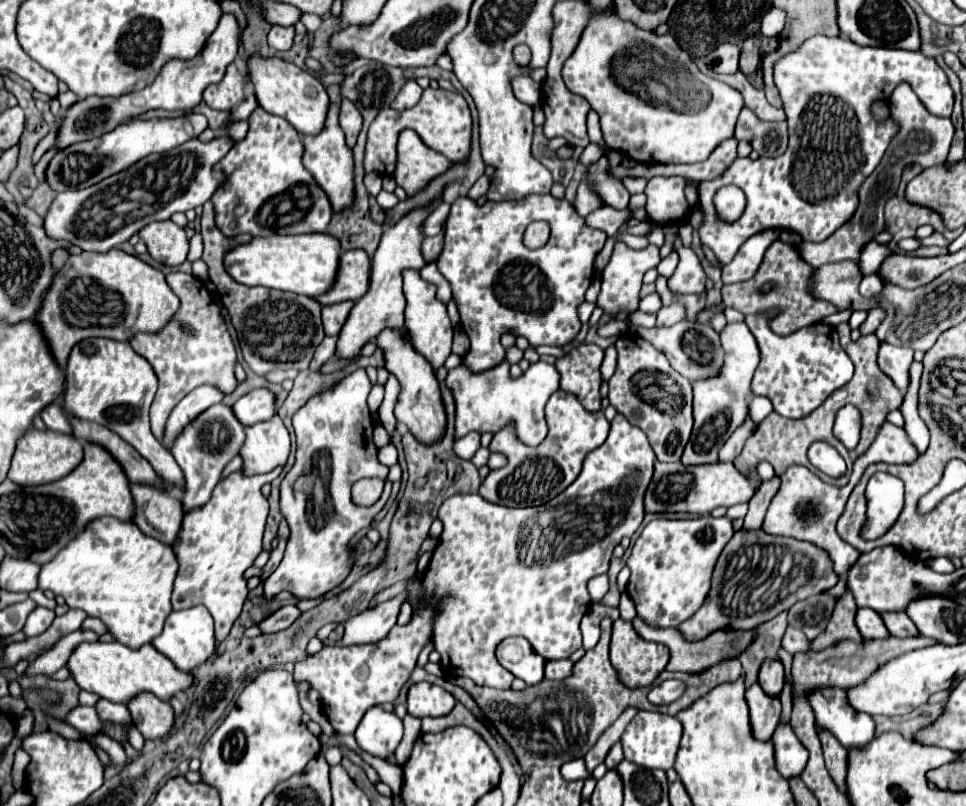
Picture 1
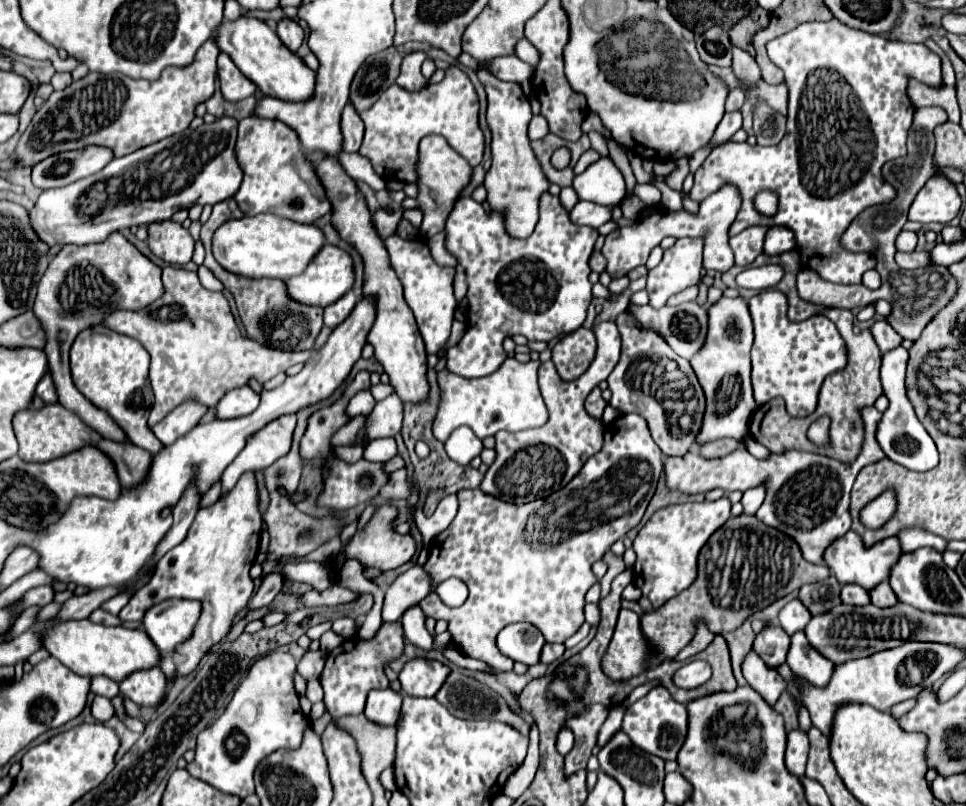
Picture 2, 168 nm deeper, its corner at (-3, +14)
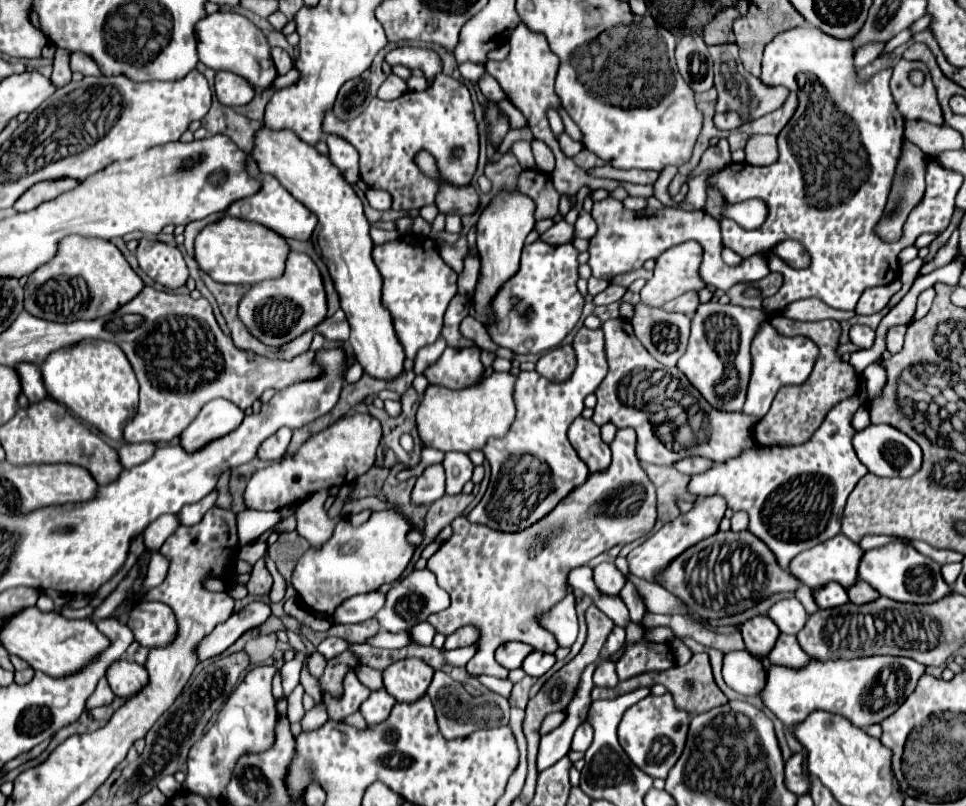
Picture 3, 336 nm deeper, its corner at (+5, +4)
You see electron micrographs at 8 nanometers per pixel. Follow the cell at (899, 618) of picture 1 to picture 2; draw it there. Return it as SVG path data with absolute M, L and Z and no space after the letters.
M889 582L879 584L877 588L873 588L873 592L869 592L869 596L871 596L871 604L875 604L879 608L891 608L899 602L897 596L893 594L893 588L889 586Z

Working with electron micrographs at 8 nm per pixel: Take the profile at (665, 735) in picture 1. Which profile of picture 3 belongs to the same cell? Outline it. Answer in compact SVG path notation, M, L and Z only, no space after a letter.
M663 694L663 696L647 696L641 702L633 704L629 710L625 710L621 722L619 722L619 742L623 746L623 750L627 752L627 756L631 758L631 762L643 770L645 774L649 774L651 778L667 778L669 770L675 766L675 762L679 760L683 748L685 748L685 740L687 740L687 730L689 730L689 722L691 722L691 714L685 710L679 710L673 704L671 694Z

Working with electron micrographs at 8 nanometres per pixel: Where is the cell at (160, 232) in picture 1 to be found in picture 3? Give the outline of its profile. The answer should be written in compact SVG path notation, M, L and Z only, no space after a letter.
M141 238L137 246L137 262L141 270L155 282L165 288L177 290L185 286L189 278L187 264L179 252L179 248L163 244L155 238Z

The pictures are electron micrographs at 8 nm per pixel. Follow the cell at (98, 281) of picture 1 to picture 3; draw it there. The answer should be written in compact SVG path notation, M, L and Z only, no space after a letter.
M71 234L57 246L53 260L45 262L25 282L23 306L29 314L51 322L75 322L77 318L99 318L133 300L143 290L143 280L133 272L115 244L101 238Z

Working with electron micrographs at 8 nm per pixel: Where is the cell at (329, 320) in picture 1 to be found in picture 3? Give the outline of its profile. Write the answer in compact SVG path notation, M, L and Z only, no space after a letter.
M337 310L331 318L321 322L321 326L317 326L317 332L321 332L327 340L345 342L349 338L349 322L345 318L345 312Z

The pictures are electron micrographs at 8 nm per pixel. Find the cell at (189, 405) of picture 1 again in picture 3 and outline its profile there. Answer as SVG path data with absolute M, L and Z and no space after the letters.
M143 442L143 444L123 444L117 452L121 466L133 468L133 466L145 462L149 458L149 454L153 454L153 448L155 448L155 444L151 444L151 442L149 444L147 442Z

